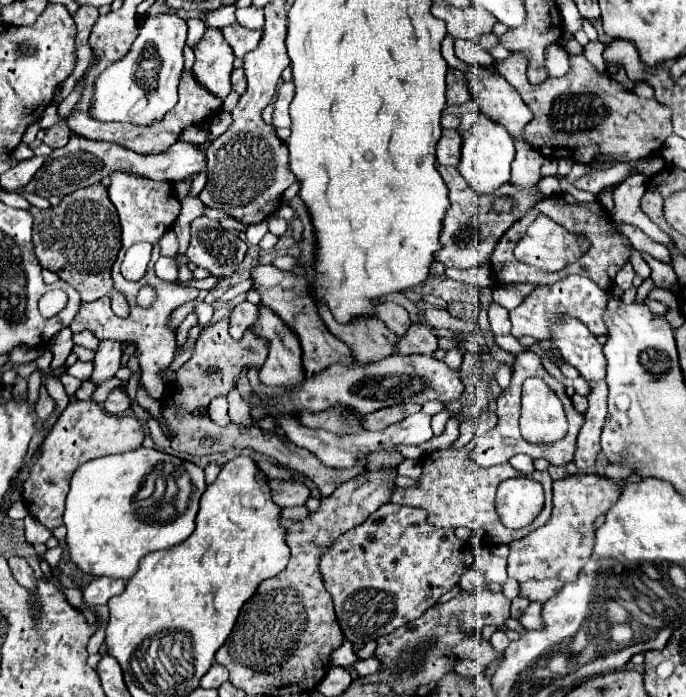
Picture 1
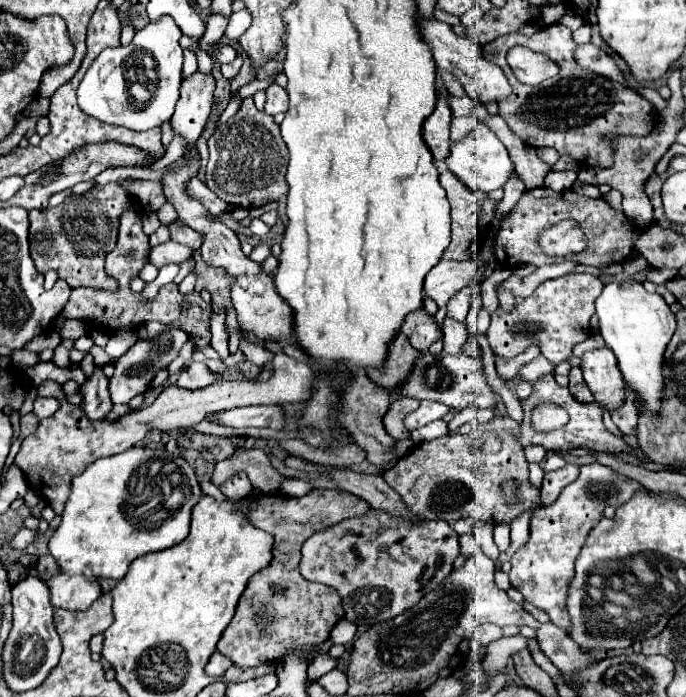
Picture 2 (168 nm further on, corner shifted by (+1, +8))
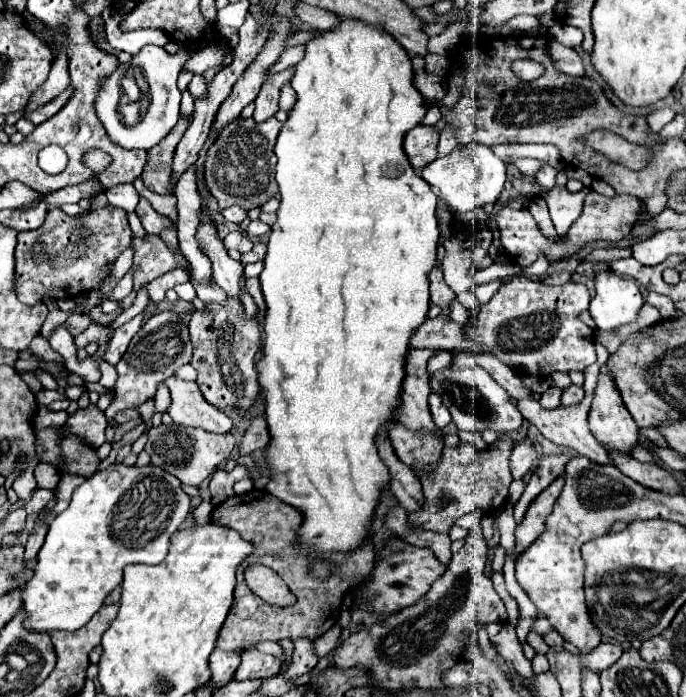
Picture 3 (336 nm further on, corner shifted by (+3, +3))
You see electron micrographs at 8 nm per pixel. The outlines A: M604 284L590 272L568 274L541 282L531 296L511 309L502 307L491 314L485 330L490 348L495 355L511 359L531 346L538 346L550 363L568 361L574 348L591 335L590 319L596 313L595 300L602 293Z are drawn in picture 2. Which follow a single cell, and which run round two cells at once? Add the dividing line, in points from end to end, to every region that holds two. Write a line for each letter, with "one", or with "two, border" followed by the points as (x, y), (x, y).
A: one

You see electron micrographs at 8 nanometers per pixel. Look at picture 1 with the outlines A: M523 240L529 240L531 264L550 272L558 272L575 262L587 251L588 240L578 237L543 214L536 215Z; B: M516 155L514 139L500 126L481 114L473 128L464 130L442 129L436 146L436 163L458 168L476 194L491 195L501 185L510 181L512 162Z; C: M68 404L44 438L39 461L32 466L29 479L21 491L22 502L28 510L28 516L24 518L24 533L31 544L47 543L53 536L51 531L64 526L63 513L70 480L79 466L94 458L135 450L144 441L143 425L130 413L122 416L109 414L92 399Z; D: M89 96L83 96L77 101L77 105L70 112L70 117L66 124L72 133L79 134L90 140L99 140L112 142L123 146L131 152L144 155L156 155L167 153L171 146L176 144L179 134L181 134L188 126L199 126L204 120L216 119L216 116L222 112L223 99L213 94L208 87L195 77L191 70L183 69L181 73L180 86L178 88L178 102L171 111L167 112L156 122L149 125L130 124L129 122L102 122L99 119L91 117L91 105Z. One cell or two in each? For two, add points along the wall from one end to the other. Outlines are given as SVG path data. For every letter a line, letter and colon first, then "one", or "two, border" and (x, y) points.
A: one
B: two, border (461, 132), (460, 158), (457, 166)
C: two, border (28, 515), (34, 517), (50, 531)
D: one

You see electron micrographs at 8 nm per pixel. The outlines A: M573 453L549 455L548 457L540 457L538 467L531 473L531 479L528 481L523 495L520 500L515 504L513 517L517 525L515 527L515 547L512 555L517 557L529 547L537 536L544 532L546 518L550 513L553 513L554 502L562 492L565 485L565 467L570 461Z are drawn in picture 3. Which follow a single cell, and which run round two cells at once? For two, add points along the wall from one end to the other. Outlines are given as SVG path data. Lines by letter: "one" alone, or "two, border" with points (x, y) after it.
A: two, border (562, 475), (558, 475), (530, 503), (523, 514), (523, 518), (517, 524)

